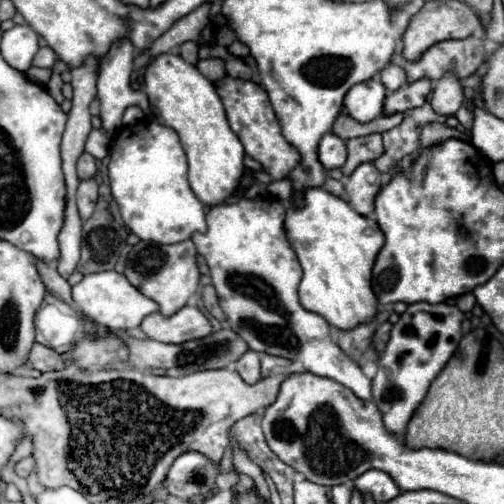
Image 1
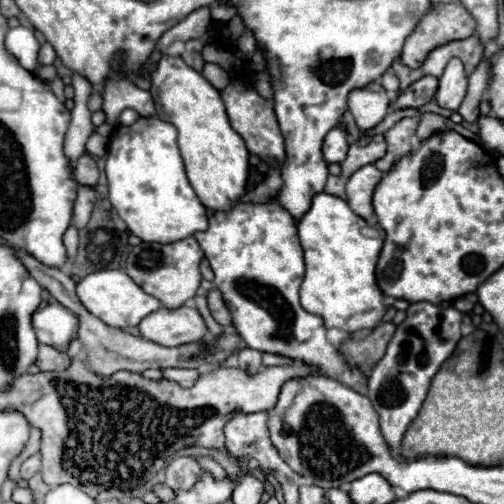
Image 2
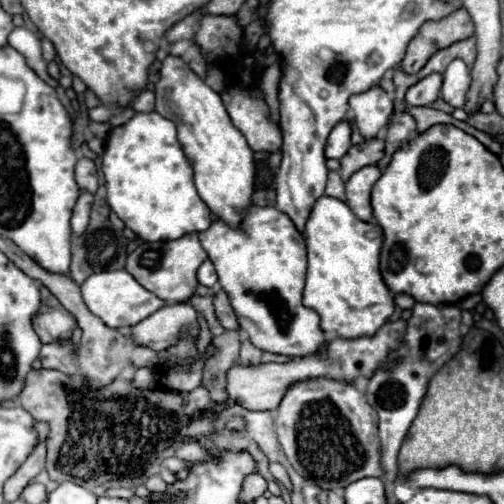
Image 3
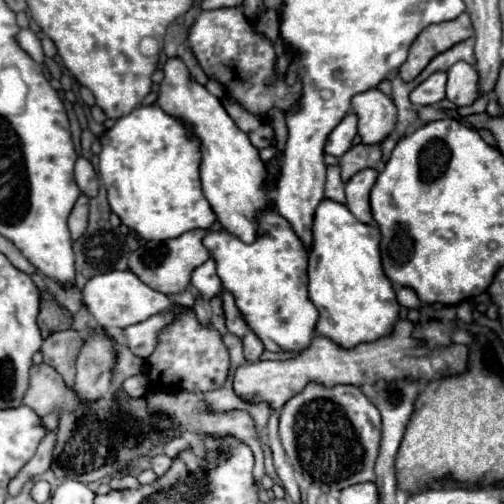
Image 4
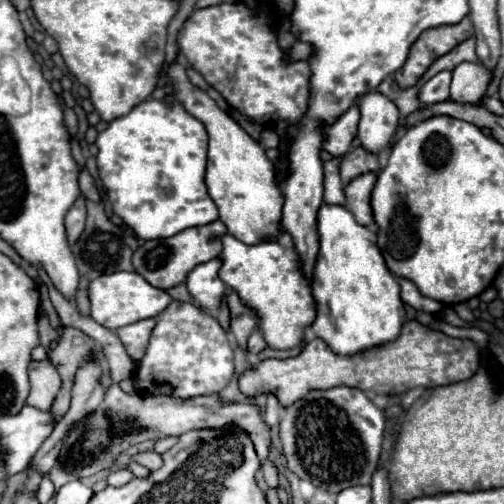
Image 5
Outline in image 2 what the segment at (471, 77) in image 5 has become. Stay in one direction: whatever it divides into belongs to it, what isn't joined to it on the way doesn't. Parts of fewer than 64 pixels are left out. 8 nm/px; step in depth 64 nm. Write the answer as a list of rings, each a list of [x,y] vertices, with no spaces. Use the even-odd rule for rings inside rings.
[[[452,58],[440,76],[440,86],[436,92],[436,100],[442,108],[458,110],[464,96],[466,96],[466,86],[468,86],[468,76],[464,70],[464,64],[458,58]]]

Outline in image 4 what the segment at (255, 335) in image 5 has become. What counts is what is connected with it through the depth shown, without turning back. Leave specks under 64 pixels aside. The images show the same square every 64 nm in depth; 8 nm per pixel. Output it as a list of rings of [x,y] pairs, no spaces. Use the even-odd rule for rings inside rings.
[[[248,332],[244,336],[244,356],[248,362],[256,362],[260,358],[260,354],[264,352],[264,344],[258,340],[258,336],[254,332]]]

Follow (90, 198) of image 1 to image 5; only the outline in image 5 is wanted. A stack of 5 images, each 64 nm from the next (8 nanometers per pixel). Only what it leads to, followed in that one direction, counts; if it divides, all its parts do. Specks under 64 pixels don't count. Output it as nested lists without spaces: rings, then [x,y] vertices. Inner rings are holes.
[[[80,196],[66,214],[66,234],[70,244],[74,244],[80,238],[84,230],[84,222],[86,222],[86,206],[84,206],[84,198]]]

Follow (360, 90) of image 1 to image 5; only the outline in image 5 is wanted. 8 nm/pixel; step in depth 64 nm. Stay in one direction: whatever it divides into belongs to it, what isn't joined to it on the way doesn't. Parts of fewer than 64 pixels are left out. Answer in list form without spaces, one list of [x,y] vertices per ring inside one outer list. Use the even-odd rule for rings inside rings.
[[[368,92],[358,100],[362,118],[358,126],[358,138],[362,148],[380,154],[390,150],[398,128],[398,108],[392,100],[382,96],[380,92]]]

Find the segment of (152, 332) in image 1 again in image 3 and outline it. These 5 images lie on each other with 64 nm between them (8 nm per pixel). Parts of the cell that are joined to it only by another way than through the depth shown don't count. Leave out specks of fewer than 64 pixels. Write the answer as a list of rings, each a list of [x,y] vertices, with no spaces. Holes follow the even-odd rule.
[[[168,304],[132,326],[132,340],[140,346],[164,350],[174,344],[182,332],[198,332],[198,314],[190,304]]]

